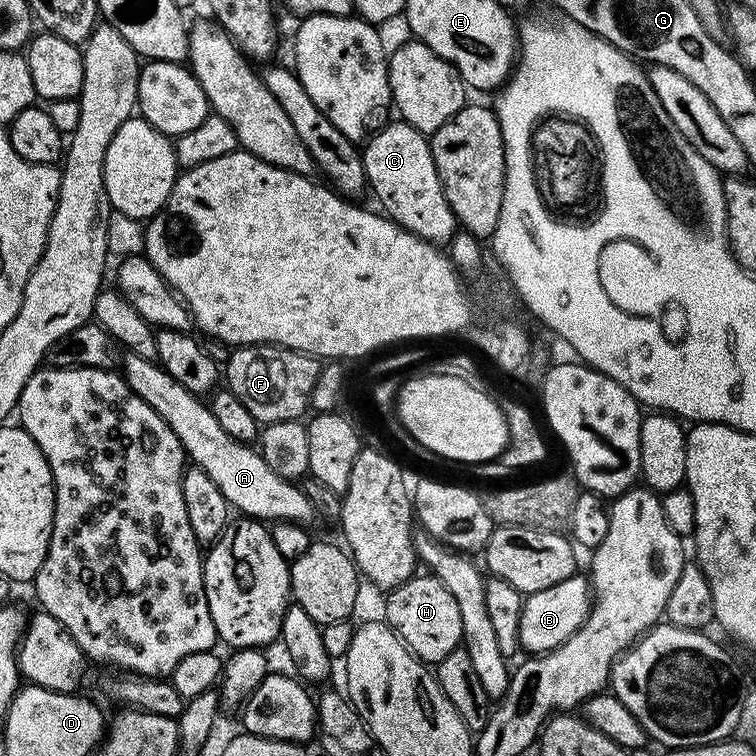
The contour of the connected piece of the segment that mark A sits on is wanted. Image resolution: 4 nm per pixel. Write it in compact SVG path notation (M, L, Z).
M125 351L123 355L122 375L130 390L134 390L134 394L138 394L138 398L142 398L142 402L153 408L162 422L166 422L166 426L174 430L178 442L184 448L185 457L195 467L210 474L214 486L222 490L235 511L237 508L245 517L261 522L272 520L271 522L289 522L301 526L308 524L307 520L314 516L314 509L306 498L303 487L291 480L278 478L278 474L274 474L274 470L266 466L263 456L255 447L249 446L245 441L230 438L230 434L222 430L218 418L214 418L211 407L201 397L186 390L182 382L174 382L174 378L170 378L170 374L156 360L138 358L138 354L129 351Z

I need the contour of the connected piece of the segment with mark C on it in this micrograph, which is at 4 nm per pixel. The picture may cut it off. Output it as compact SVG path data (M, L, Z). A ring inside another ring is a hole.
M403 122L395 123L386 125L381 132L376 132L373 136L371 133L363 145L367 187L370 192L372 188L377 202L381 204L379 207L401 228L421 236L429 244L447 245L458 231L458 225L456 215L446 202L444 187L434 166L429 137L414 130L414 126Z

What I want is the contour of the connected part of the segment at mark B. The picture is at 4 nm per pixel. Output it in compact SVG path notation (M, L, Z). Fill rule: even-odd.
M577 574L550 586L550 590L538 590L525 599L522 618L520 619L520 647L528 654L553 652L565 644L570 637L584 624L592 608L594 597L589 577Z

